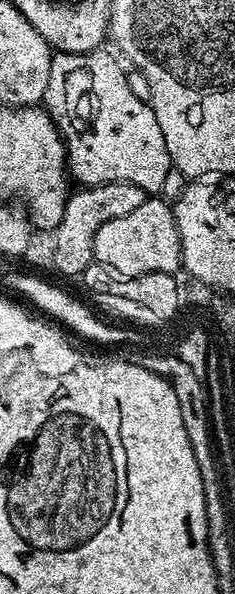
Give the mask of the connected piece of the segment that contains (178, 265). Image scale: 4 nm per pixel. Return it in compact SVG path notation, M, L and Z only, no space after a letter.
M147 198L136 210L121 218L112 218L112 222L104 222L94 235L94 260L122 278L157 272L177 273L182 268L182 251L174 209L158 199L162 198Z

